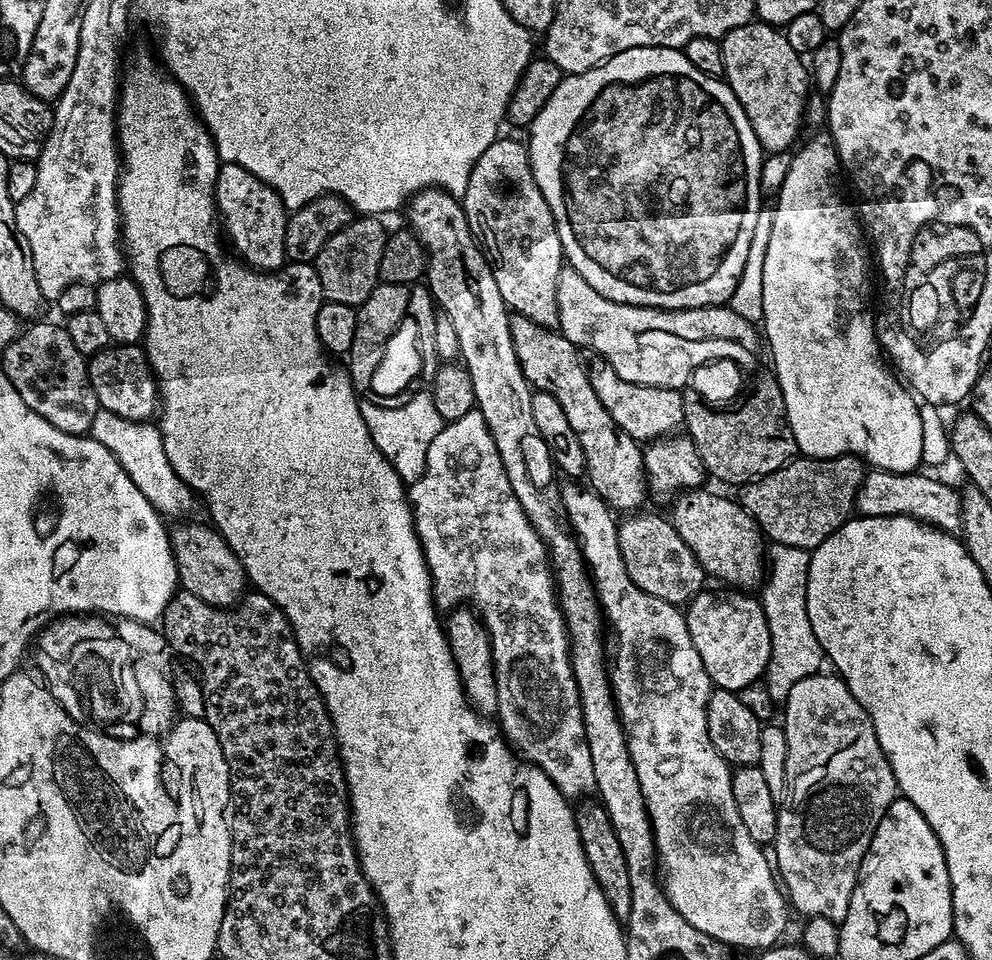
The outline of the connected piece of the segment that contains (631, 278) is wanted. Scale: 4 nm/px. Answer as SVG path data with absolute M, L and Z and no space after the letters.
M678 48L622 50L622 54L603 60L590 70L561 78L554 94L550 94L550 102L542 106L526 135L534 182L538 182L538 190L542 190L542 198L546 198L546 206L550 206L554 214L567 267L578 270L578 274L582 274L582 278L586 278L586 282L602 294L602 298L643 308L709 308L711 304L724 306L729 303L742 277L750 240L762 211L760 171L765 153L754 134L754 126L750 126L750 118L746 118L746 110L742 110L738 98L723 79L702 74L702 70L687 60Z

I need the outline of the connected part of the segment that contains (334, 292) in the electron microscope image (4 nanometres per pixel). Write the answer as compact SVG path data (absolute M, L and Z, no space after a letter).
M361 215L338 229L325 242L314 261L325 300L342 302L357 309L362 302L366 302L366 298L375 290L377 284L381 283L382 250L386 250L390 235L389 229L384 229L384 222L374 216Z

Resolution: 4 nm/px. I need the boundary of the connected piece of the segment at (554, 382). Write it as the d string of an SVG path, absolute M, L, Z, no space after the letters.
M512 312L508 321L514 354L518 358L522 374L535 391L552 394L558 400L558 406L562 406L566 419L570 421L570 426L582 445L582 454L586 454L584 471L591 491L601 496L605 504L617 513L632 514L643 509L644 496L647 497L649 491L641 445L630 438L630 434L626 434L626 430L622 430L618 422L614 422L614 418L610 418L606 406L602 406L598 394L594 394L586 360L580 357L583 356L581 349L571 344L559 330L538 326L538 322L530 322L530 318L517 312Z

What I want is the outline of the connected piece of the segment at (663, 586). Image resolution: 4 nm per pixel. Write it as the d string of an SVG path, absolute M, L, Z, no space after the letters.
M640 510L618 524L618 544L622 560L626 562L626 570L634 582L646 594L654 598L662 598L662 602L670 602L677 606L687 605L688 601L705 591L706 573L694 558L690 546L678 538L678 530L674 530L671 519L655 516L649 510Z

